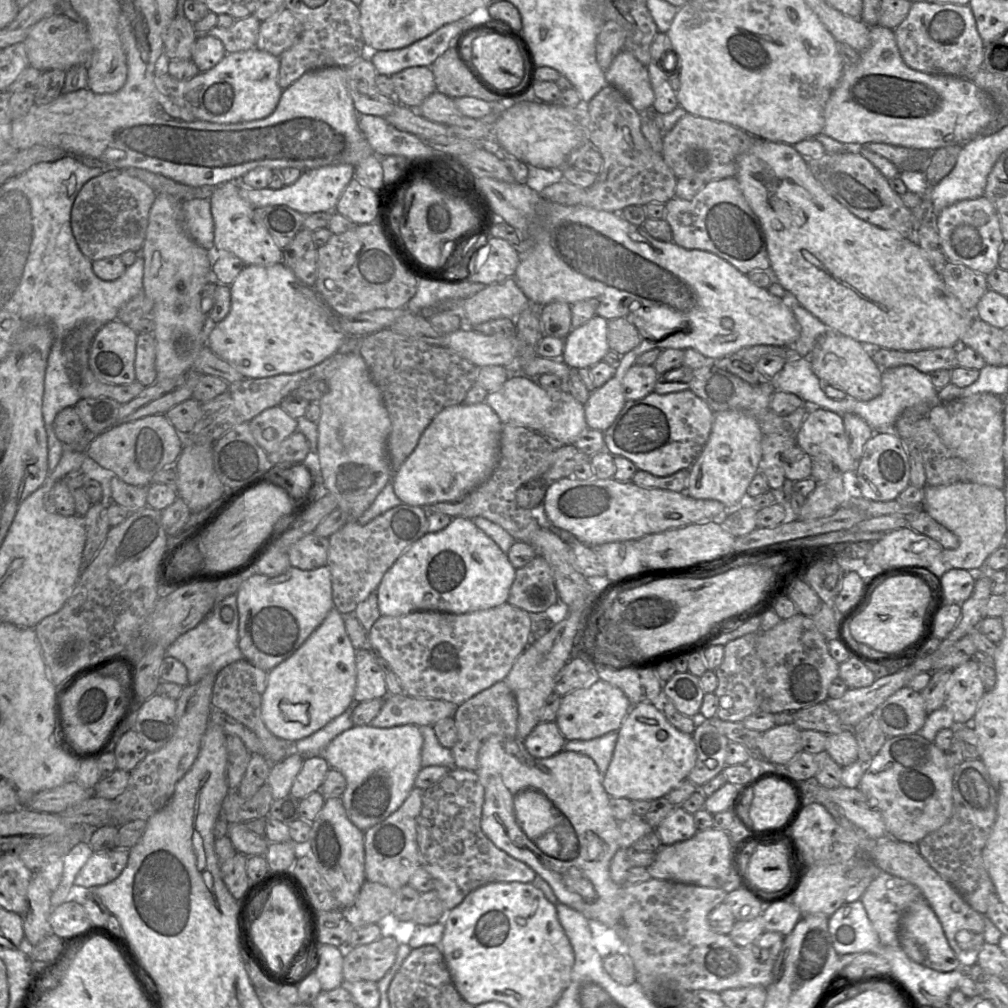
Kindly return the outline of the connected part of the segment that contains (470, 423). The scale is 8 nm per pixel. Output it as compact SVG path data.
M486 402L444 408L424 430L413 452L393 471L391 483L396 496L404 504L422 508L463 499L493 473L499 457L502 426Z

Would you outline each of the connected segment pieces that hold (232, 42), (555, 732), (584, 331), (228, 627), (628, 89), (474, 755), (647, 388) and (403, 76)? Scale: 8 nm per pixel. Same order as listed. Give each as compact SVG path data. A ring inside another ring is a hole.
M250 15L246 18L236 19L235 23L228 29L215 26L206 33L198 33L197 37L200 35L211 35L219 38L223 42L227 53L247 51L256 48L260 25L261 21L254 15Z
M555 721L540 722L523 741L529 754L537 759L557 755L567 742Z
M595 315L585 324L571 329L564 338L561 360L570 369L590 369L610 350L607 340L608 320Z
M232 594L216 602L200 623L180 635L165 649L165 655L174 657L186 667L188 684L198 682L205 674L217 674L225 666L243 658L238 647L238 623L236 595ZM224 606L233 610L233 619L228 623L220 617L220 610Z
M621 50L605 72L608 84L619 89L636 111L653 106L654 92L647 67L630 52Z
M499 681L458 705L454 713L456 741L451 748L455 767L477 771L479 752L485 741L495 735L515 737L518 728L518 705L505 681Z
M633 364L622 381L622 391L626 401L639 400L654 391L659 374L653 365Z
M413 66L391 76L396 101L418 109L423 101L436 91L433 72L428 66Z

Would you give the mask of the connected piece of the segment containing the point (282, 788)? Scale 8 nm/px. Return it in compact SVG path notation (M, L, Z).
M292 751L283 760L271 765L266 783L271 788L274 800L290 795L292 784L301 770L303 762L304 757Z

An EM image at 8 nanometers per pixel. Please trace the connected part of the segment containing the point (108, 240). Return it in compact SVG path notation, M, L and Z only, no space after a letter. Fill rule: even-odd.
M110 169L88 180L77 194L71 210L71 229L81 252L96 261L120 256L126 251L139 253L143 246L150 208L157 193L142 180L129 175L125 169Z

